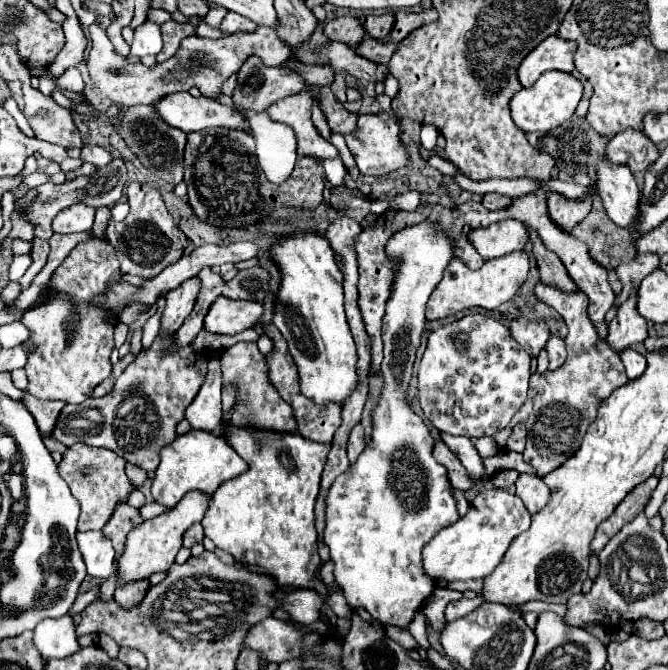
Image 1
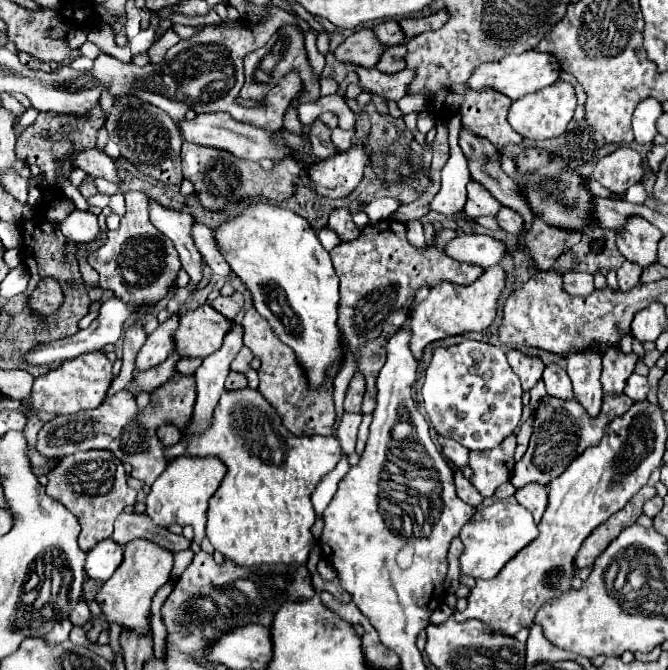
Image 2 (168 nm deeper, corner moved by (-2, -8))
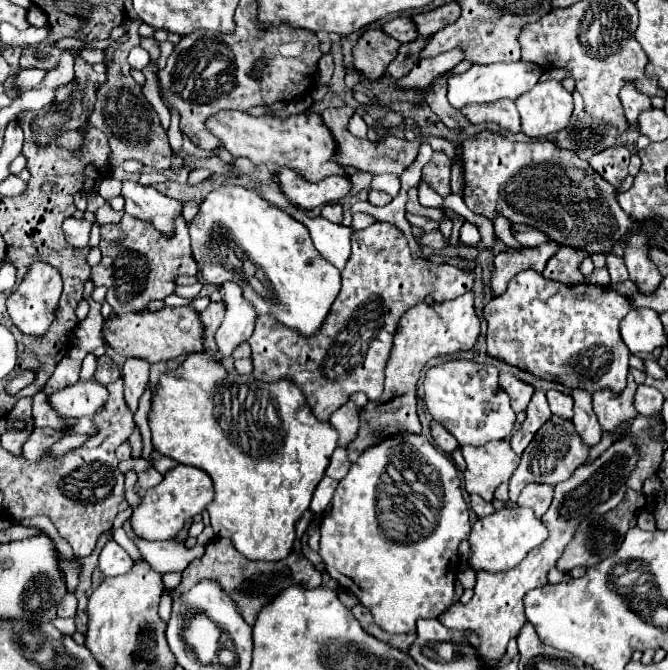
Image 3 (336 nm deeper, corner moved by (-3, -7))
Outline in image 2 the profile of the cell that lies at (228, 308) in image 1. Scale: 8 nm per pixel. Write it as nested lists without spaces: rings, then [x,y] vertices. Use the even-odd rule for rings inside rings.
[[[203,304],[187,314],[183,312],[183,320],[175,332],[175,350],[181,356],[205,358],[221,348],[231,326],[233,320],[225,318],[209,304]]]

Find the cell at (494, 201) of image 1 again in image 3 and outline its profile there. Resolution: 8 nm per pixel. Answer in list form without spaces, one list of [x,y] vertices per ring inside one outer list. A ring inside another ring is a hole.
[[[524,225],[514,233],[514,237],[522,247],[538,247],[538,245],[550,241],[542,231],[536,231],[534,227],[524,227]]]

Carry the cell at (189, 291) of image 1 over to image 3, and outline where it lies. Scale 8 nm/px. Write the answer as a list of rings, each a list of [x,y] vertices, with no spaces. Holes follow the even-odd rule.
[[[126,359],[122,367],[124,399],[132,413],[138,411],[138,399],[148,383],[148,371],[150,371],[150,363],[144,363],[144,359]]]

